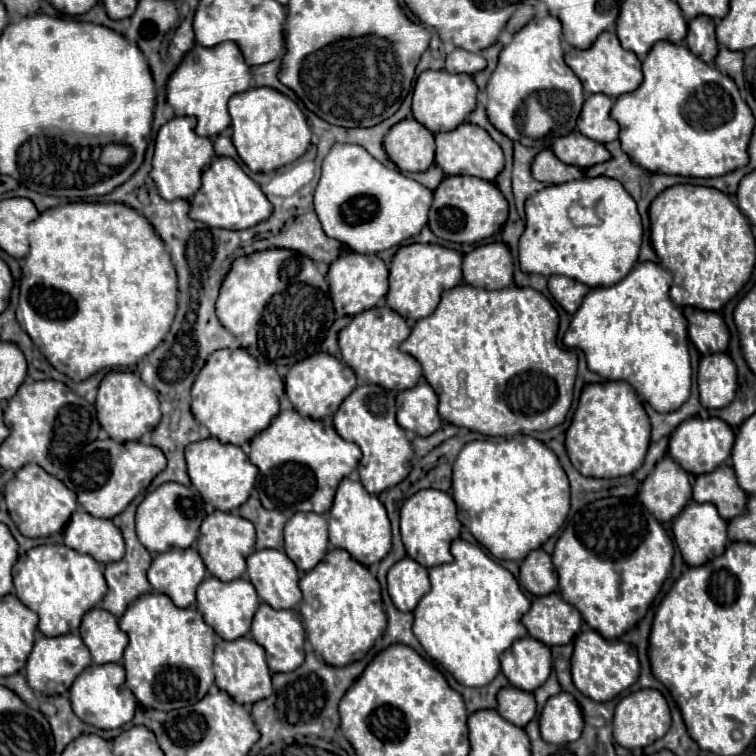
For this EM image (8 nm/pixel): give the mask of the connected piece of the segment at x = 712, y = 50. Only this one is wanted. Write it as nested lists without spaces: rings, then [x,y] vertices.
[[[697,16],[689,20],[687,46],[693,54],[697,54],[703,62],[713,64],[717,56],[717,40],[715,40],[715,22],[709,16]]]

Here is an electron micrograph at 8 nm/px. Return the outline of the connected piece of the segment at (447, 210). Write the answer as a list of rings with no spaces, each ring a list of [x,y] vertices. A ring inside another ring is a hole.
[[[445,176],[433,194],[435,200],[429,210],[429,228],[437,238],[473,244],[493,236],[507,220],[507,200],[493,182],[475,176]]]

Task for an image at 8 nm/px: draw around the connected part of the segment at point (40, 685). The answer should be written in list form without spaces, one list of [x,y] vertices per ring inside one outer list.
[[[63,634],[63,636],[41,636],[35,640],[33,650],[27,660],[27,682],[35,692],[41,694],[61,694],[71,688],[73,680],[91,664],[91,654],[85,648],[83,640],[77,634]]]

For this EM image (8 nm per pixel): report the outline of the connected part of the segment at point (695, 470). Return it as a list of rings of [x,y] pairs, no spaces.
[[[689,418],[677,426],[677,430],[669,438],[669,456],[675,458],[677,464],[681,464],[691,474],[705,474],[713,472],[723,460],[731,454],[735,440],[735,432],[727,422],[721,418]]]

